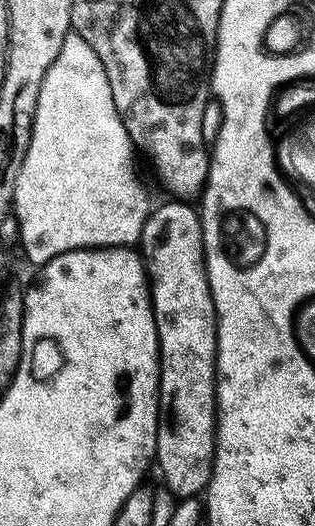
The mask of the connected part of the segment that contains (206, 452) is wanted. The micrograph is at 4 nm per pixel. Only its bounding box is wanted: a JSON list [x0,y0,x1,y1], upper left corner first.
[138,203,217,498]

